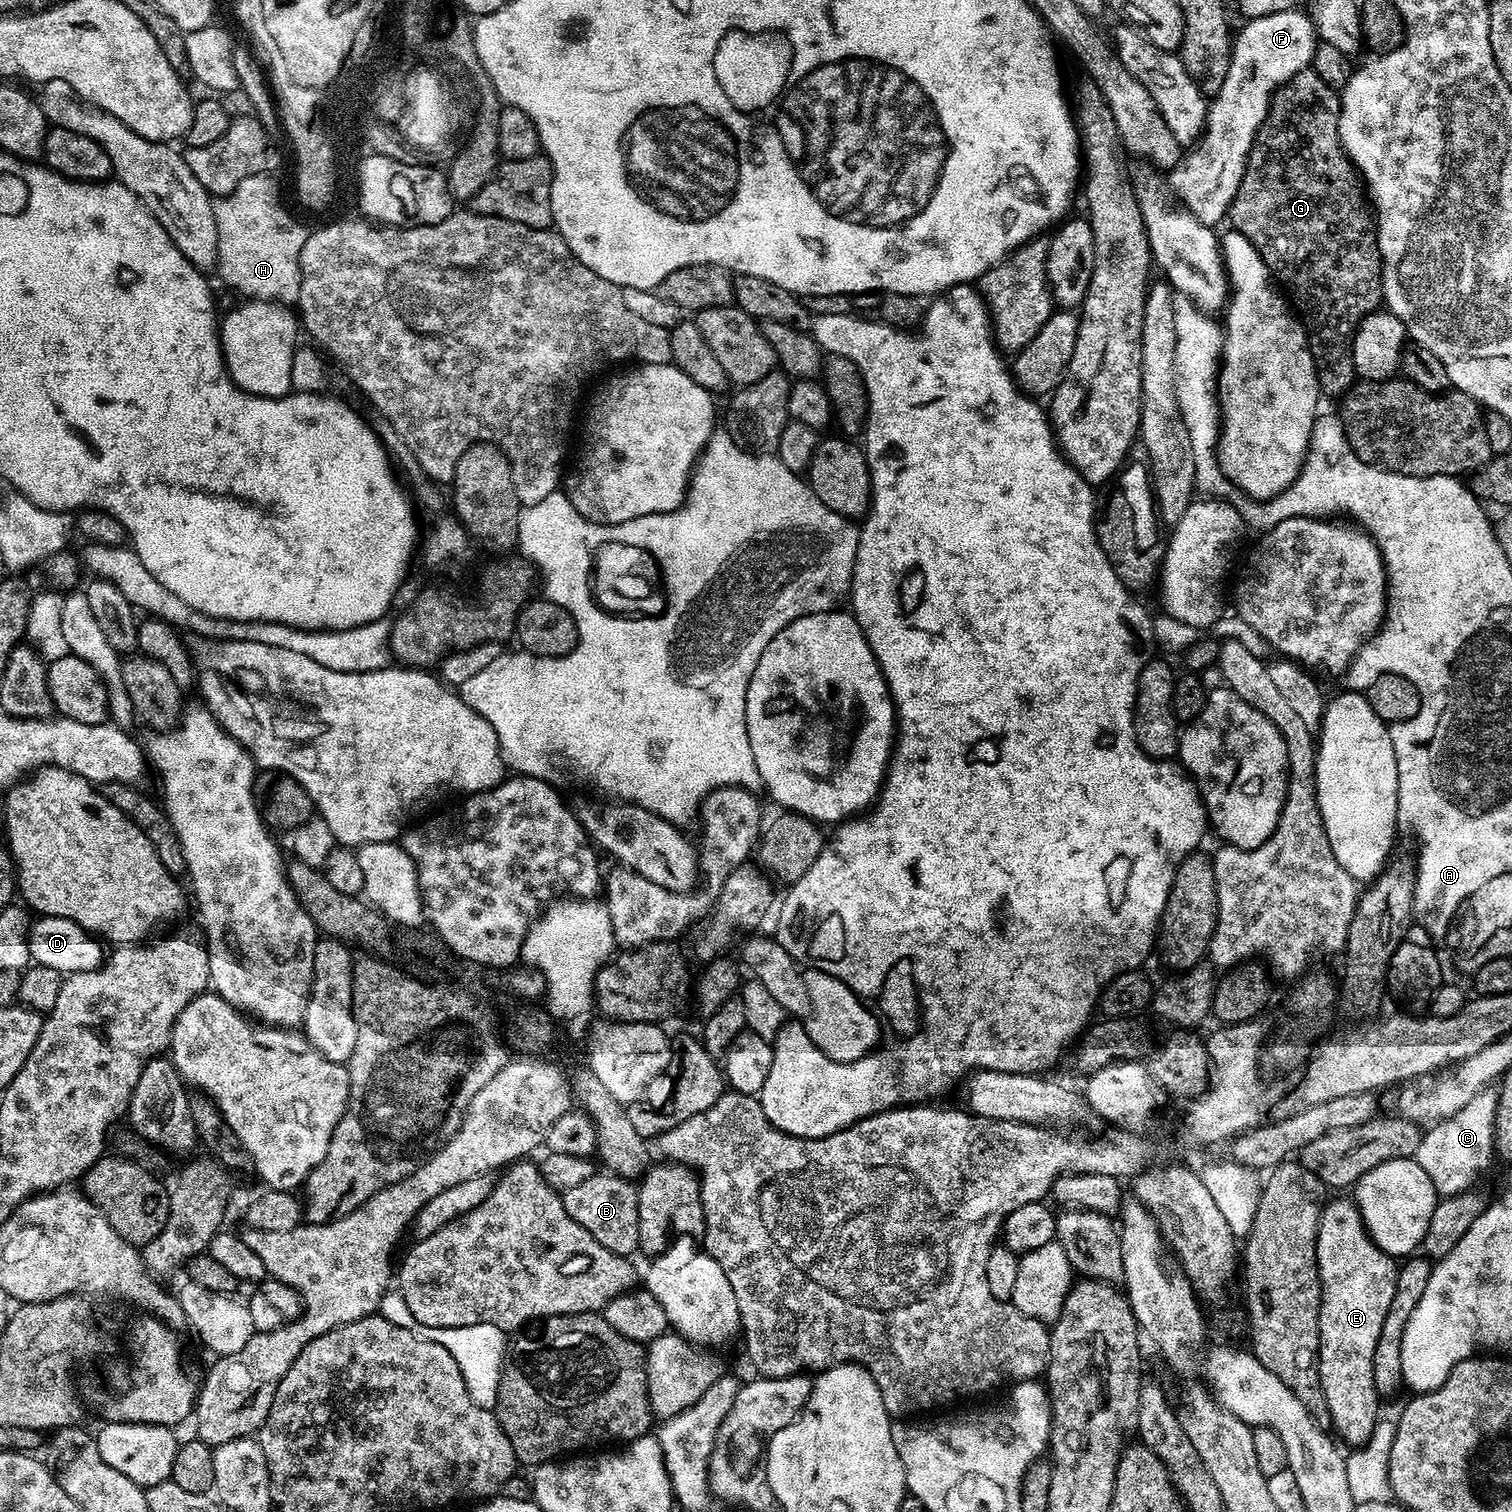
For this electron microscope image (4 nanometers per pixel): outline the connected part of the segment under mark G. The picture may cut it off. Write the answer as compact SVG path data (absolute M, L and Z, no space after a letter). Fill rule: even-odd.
M1311 70L1294 74L1294 78L1290 78L1282 87L1277 88L1276 93L1272 96L1272 105L1269 106L1266 118L1256 135L1256 140L1252 143L1244 177L1238 186L1238 194L1234 194L1234 202L1230 209L1231 227L1235 231L1241 232L1246 238L1250 238L1250 242L1256 247L1258 254L1262 254L1269 273L1283 285L1286 292L1286 287L1288 287L1289 293L1287 292L1287 295L1293 301L1297 300L1294 308L1308 333L1308 349L1312 351L1312 357L1316 360L1316 377L1320 383L1321 393L1325 397L1336 396L1335 398L1343 397L1357 379L1356 371L1352 365L1352 333L1356 331L1362 318L1366 318L1381 307L1384 299L1382 274L1380 273L1380 251L1376 245L1375 231L1370 230L1370 208L1366 203L1365 193L1362 191L1362 181L1356 168L1344 153L1344 147L1340 145L1339 121L1340 92L1326 86L1326 82L1322 82L1322 78L1318 78L1318 74Z

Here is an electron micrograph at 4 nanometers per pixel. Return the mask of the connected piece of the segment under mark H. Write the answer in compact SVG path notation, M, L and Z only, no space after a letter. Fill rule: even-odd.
M261 174L259 176L251 176L242 182L238 182L238 186L229 194L229 196L219 197L215 201L216 209L216 225L218 226L218 273L236 292L241 292L241 297L251 298L253 300L274 300L277 304L292 306L299 301L300 298L300 255L302 254L302 246L306 242L309 229L303 228L290 213L284 209L284 204L280 201L280 196L276 193L276 184L271 180L271 175Z

